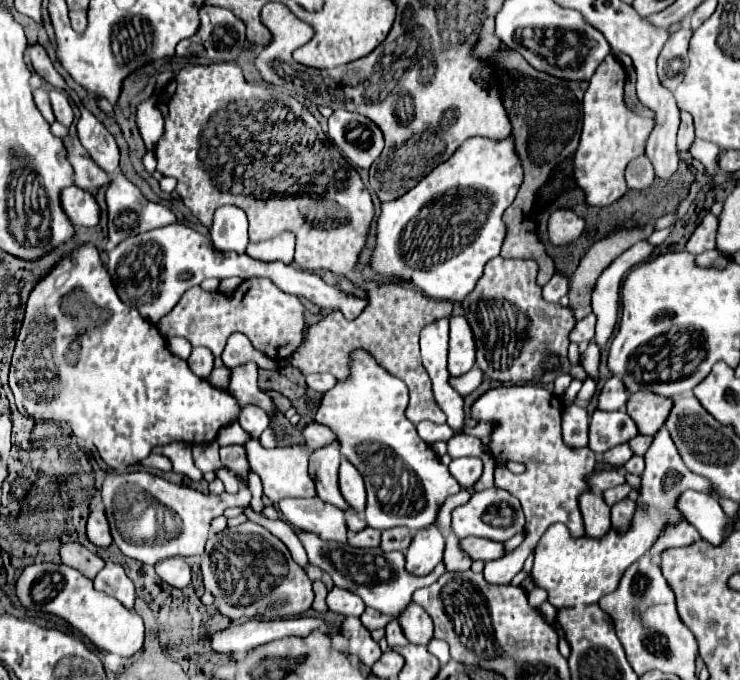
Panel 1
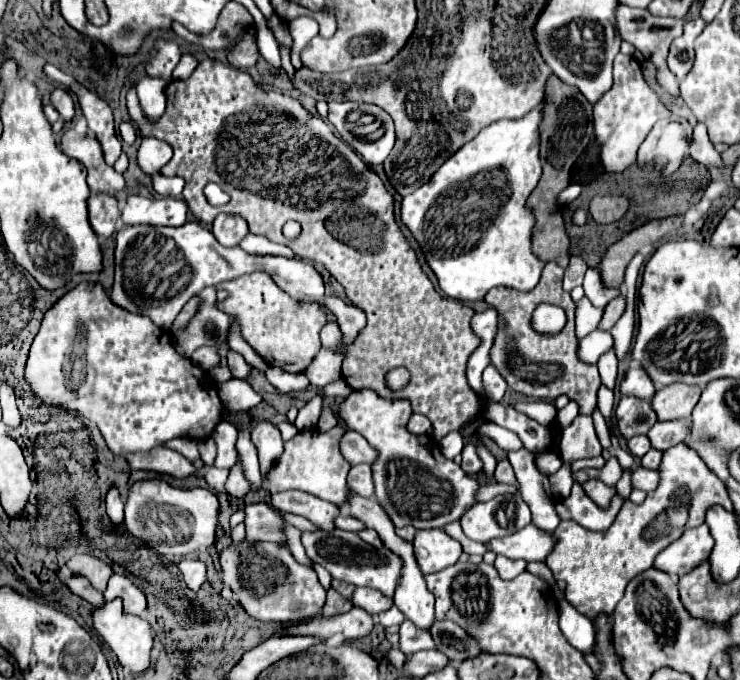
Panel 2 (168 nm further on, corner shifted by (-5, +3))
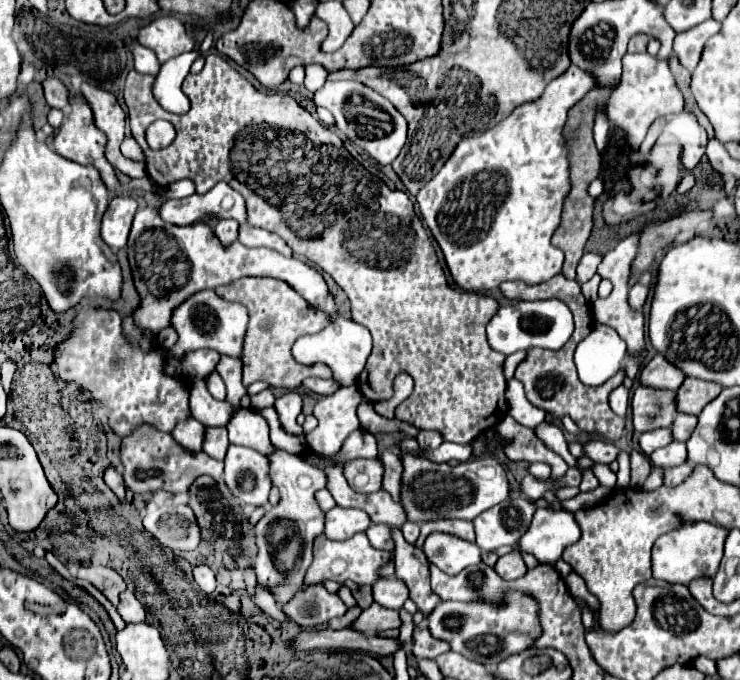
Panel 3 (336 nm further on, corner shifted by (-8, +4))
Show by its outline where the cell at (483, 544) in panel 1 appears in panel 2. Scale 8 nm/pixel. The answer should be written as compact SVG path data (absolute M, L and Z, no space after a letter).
M529 523L529 527L523 527L515 535L493 539L489 543L489 547L497 555L505 555L509 559L545 563L549 551L553 551L553 547L555 547L555 537L551 531L537 529L533 523Z

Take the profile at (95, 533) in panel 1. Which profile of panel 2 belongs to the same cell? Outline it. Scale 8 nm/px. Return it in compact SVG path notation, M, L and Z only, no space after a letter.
M111 487L111 489L107 491L105 503L107 503L107 515L109 515L111 523L113 523L113 525L119 525L119 523L123 521L123 499L121 499L117 487Z

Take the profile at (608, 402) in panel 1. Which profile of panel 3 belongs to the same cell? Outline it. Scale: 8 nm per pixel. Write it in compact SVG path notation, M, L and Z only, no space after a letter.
M656 354L648 364L642 366L638 382L658 390L678 390L680 382L684 382L684 374L680 374L680 370L676 370L676 366L672 366L666 358Z

